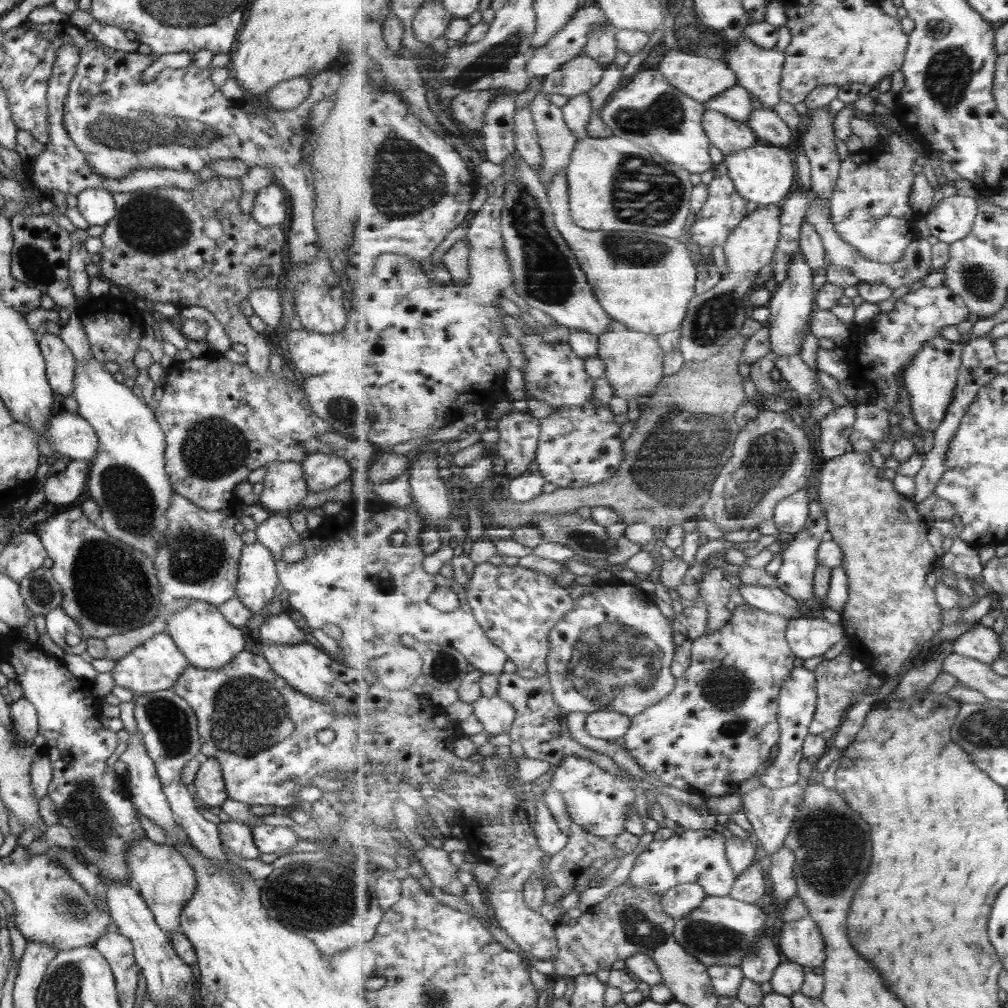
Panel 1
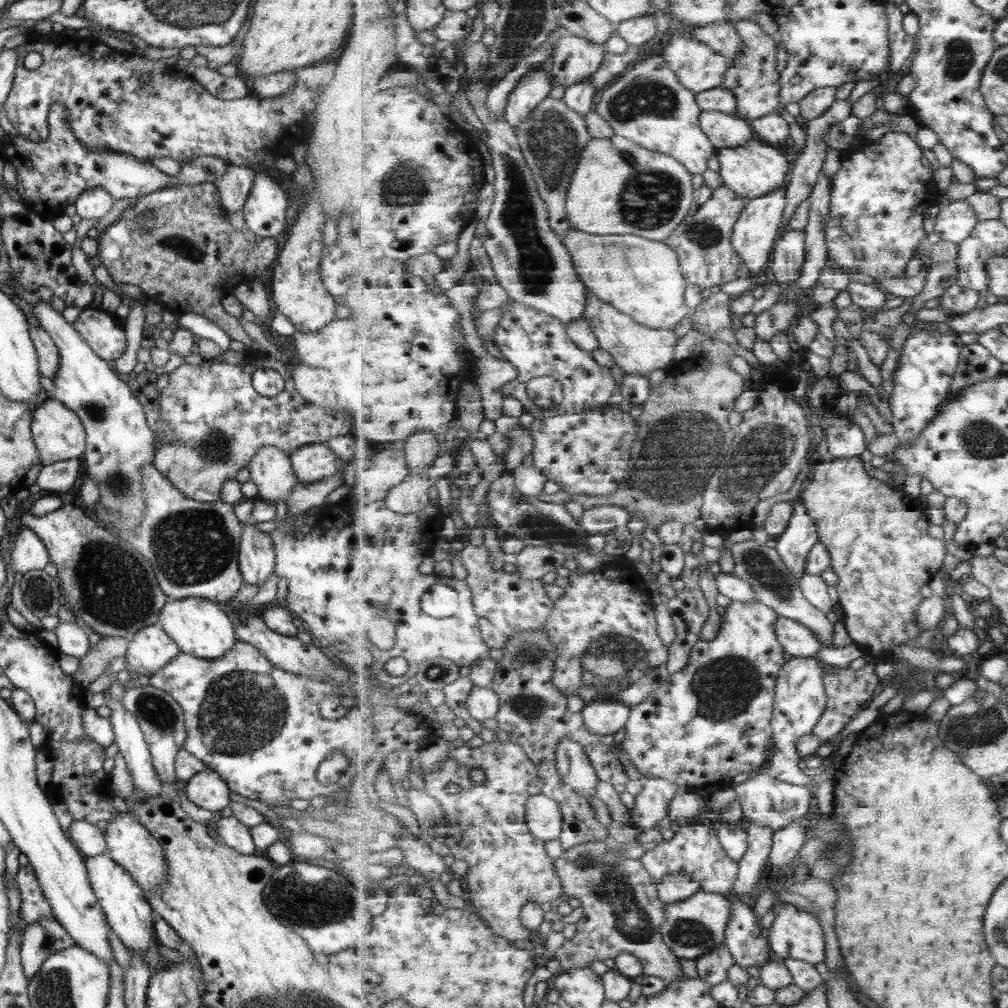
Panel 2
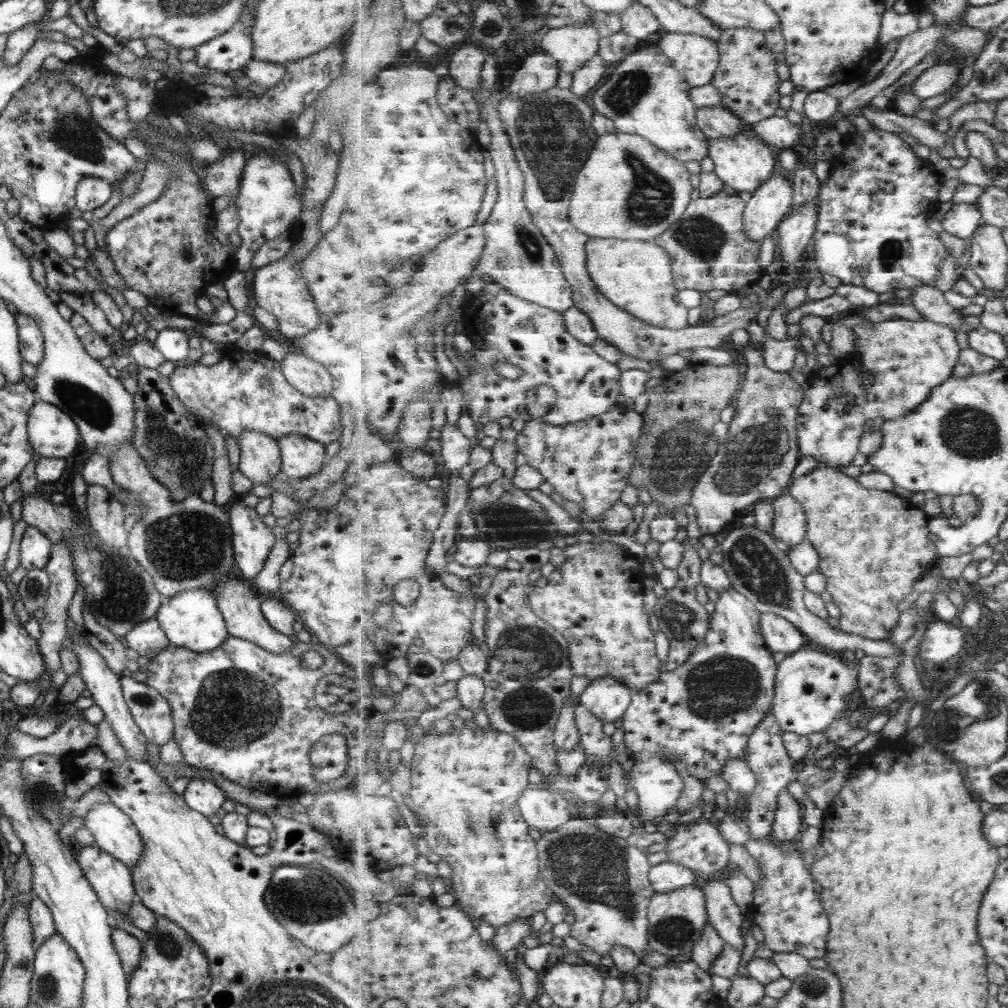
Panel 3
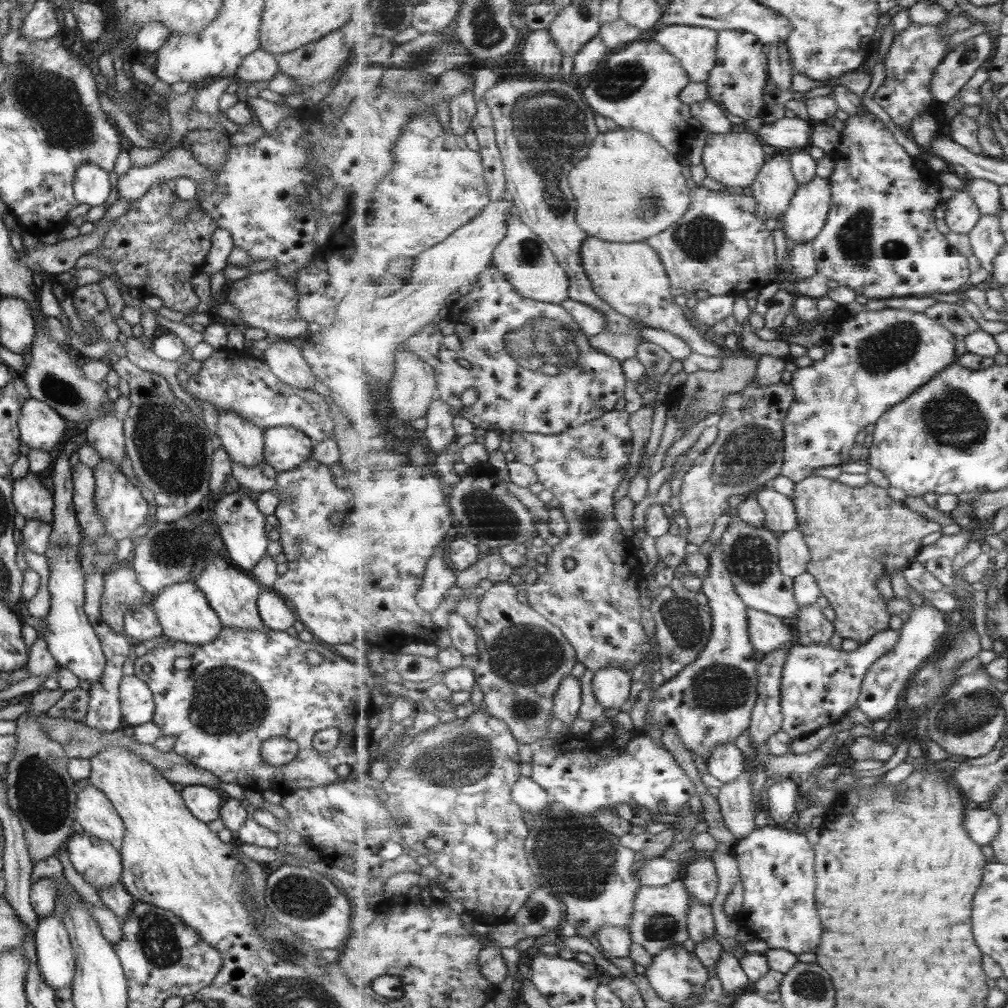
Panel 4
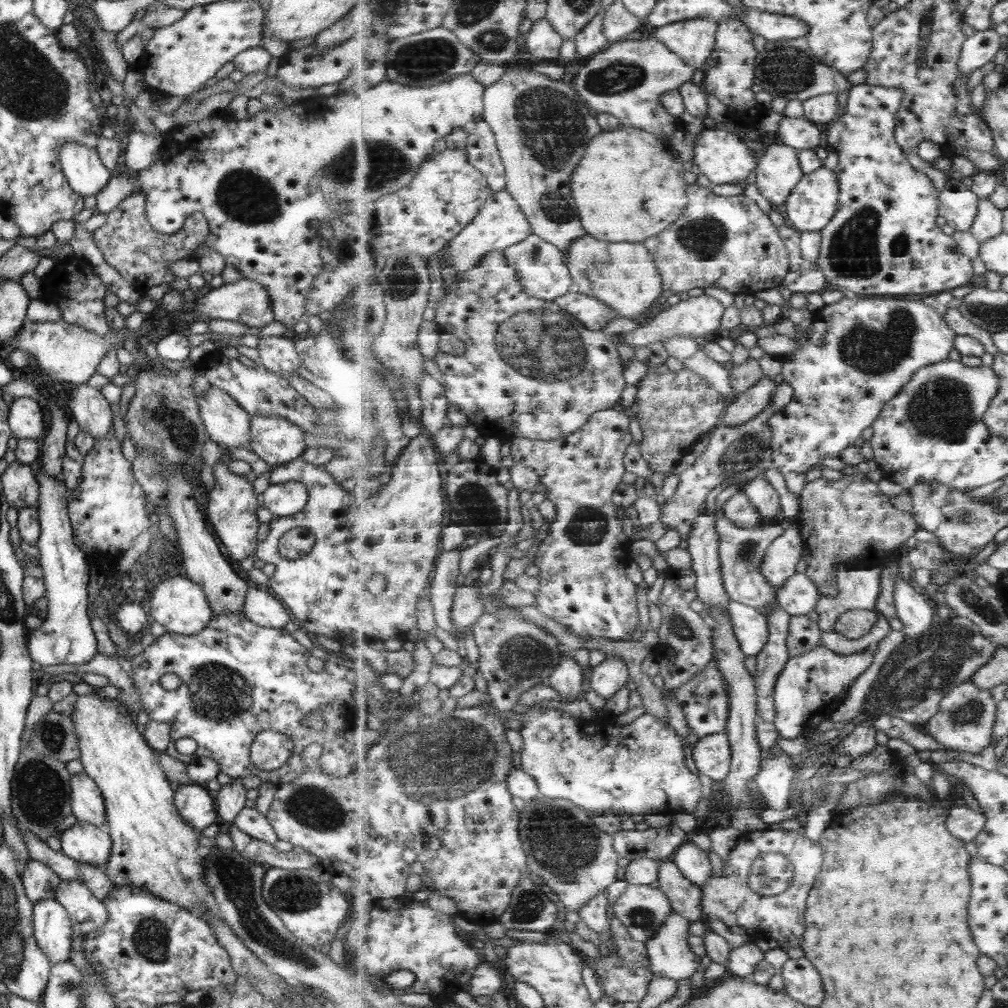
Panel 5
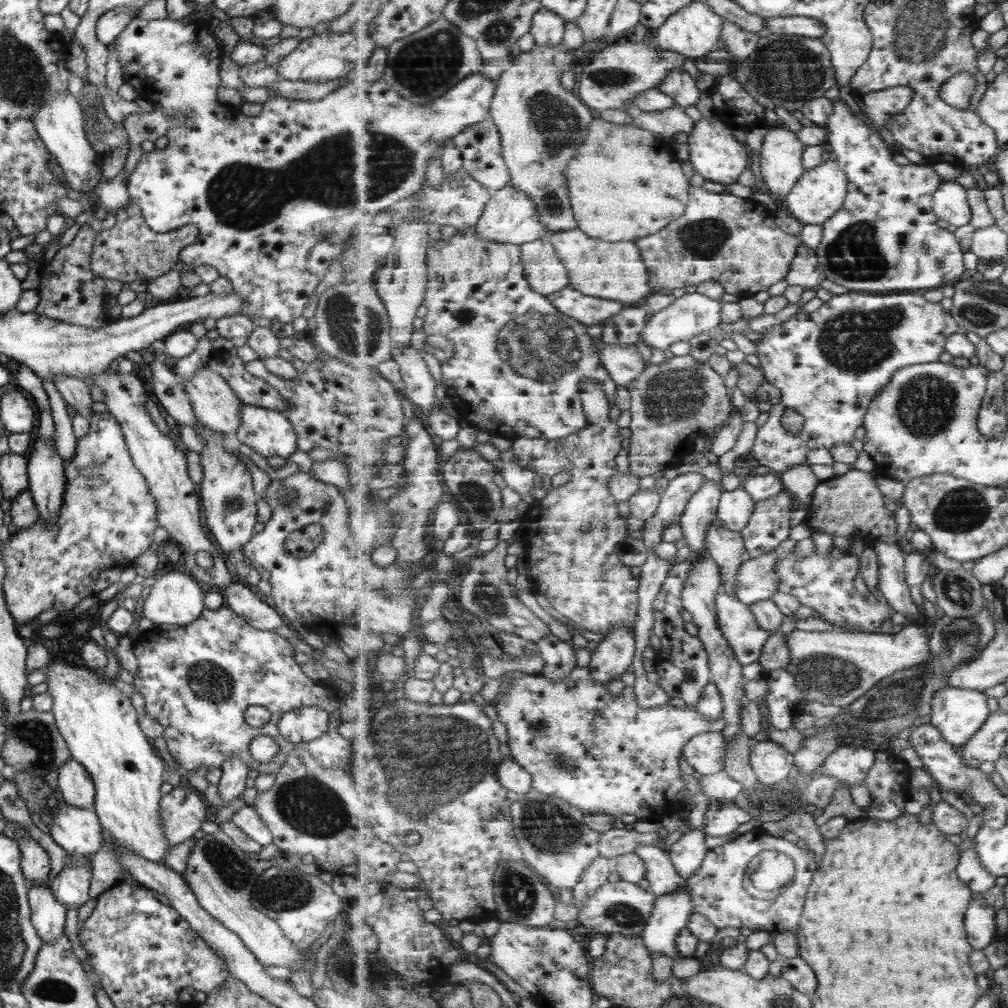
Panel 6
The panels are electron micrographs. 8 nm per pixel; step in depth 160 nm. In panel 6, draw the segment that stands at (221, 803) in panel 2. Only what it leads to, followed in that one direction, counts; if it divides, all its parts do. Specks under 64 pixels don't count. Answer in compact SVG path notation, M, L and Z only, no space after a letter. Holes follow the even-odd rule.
M173 787L158 802L159 827L168 846L177 846L193 837L205 822L205 805L192 788Z

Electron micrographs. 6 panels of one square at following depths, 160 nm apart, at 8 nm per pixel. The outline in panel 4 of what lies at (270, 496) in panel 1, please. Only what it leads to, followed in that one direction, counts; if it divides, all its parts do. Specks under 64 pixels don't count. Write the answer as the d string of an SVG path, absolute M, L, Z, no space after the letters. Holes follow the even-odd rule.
M217 409L213 437L219 438L220 447L231 461L252 467L262 460L262 429L233 411Z

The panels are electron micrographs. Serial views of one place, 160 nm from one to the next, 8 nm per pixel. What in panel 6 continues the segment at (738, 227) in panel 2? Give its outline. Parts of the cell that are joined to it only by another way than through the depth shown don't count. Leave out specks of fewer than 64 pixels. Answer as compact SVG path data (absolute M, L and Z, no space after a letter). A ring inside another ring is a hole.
M784 126L772 127L759 154L764 183L778 199L785 199L806 172L803 166L806 146Z

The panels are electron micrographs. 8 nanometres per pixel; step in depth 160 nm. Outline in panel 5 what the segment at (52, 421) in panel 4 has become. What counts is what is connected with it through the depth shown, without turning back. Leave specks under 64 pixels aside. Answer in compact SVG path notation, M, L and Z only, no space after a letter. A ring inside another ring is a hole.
M31 397L8 399L7 424L16 439L35 439L46 431L46 414L42 402Z

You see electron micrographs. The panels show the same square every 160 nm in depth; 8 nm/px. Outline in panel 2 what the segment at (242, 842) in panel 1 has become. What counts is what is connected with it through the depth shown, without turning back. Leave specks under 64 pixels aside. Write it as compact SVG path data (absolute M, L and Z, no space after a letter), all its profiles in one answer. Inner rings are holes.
M233 816L221 817L213 826L216 827L218 840L229 848L244 855L255 852L249 828L238 822Z

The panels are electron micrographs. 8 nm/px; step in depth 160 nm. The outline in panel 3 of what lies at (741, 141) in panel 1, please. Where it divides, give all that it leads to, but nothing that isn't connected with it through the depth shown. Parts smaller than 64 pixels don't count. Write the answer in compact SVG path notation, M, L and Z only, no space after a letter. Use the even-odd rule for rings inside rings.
M723 106L699 107L698 124L710 139L735 138L747 132L744 121Z

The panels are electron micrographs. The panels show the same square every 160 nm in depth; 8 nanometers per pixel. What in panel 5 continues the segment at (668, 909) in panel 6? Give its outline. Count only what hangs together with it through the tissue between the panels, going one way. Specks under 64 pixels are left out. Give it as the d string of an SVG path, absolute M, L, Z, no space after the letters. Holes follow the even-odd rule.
M675 911L658 934L645 943L655 977L669 977L680 984L702 965L702 957L690 947L689 926L691 921Z

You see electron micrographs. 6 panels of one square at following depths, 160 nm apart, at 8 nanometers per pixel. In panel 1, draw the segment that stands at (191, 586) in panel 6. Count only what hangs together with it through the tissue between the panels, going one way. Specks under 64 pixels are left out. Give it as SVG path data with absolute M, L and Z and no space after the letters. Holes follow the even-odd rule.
M191 601L185 608L169 614L165 624L165 632L171 637L179 652L191 667L199 670L215 671L217 668L223 668L250 641L243 629L229 624L217 612L217 607L207 602Z

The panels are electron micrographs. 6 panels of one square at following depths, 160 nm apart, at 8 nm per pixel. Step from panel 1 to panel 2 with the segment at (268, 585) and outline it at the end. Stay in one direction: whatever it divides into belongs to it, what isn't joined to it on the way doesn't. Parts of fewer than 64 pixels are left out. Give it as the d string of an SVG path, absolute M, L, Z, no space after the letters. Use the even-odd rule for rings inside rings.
M253 522L242 526L237 555L243 584L259 588L274 573L273 542Z

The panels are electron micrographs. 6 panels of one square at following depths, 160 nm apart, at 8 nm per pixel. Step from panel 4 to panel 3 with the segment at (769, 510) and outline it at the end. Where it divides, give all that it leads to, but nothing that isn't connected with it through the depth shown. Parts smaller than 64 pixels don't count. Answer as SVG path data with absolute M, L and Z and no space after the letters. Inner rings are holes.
M789 492L776 496L771 503L775 507L773 538L785 548L807 542L809 524L802 504Z

